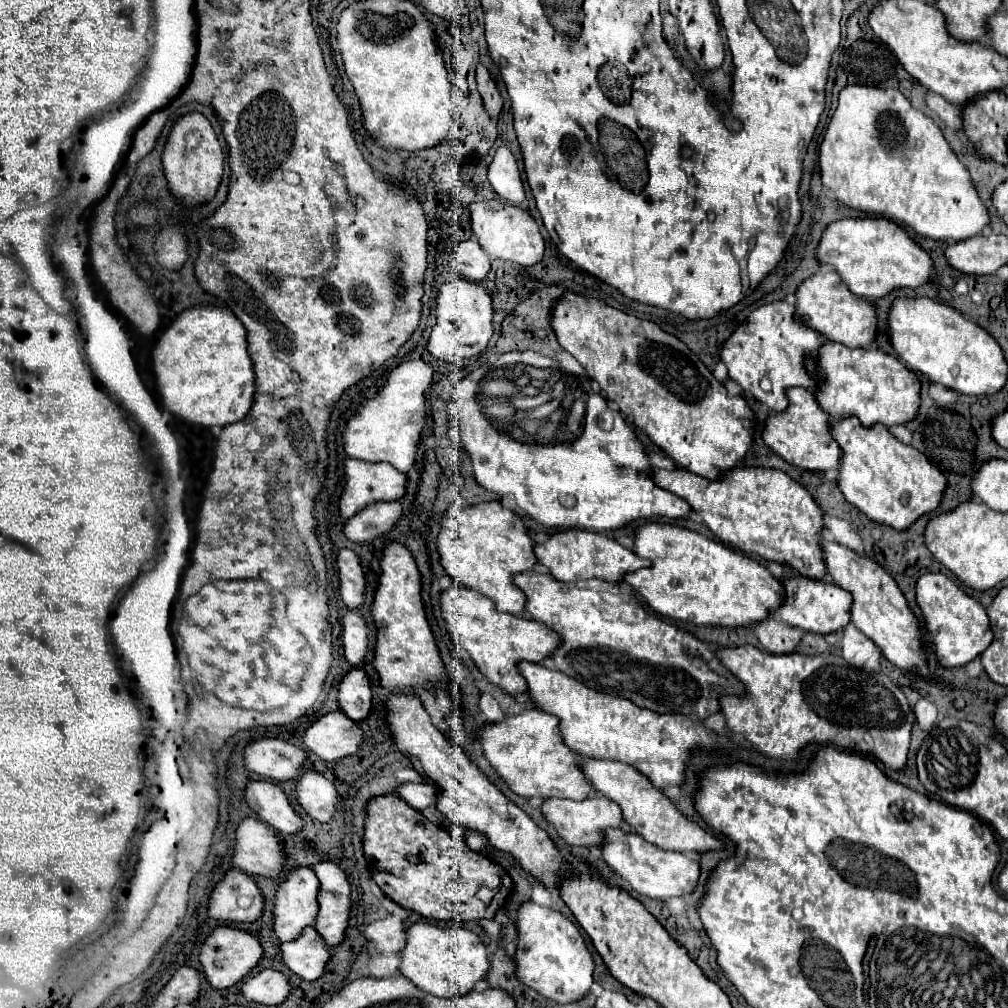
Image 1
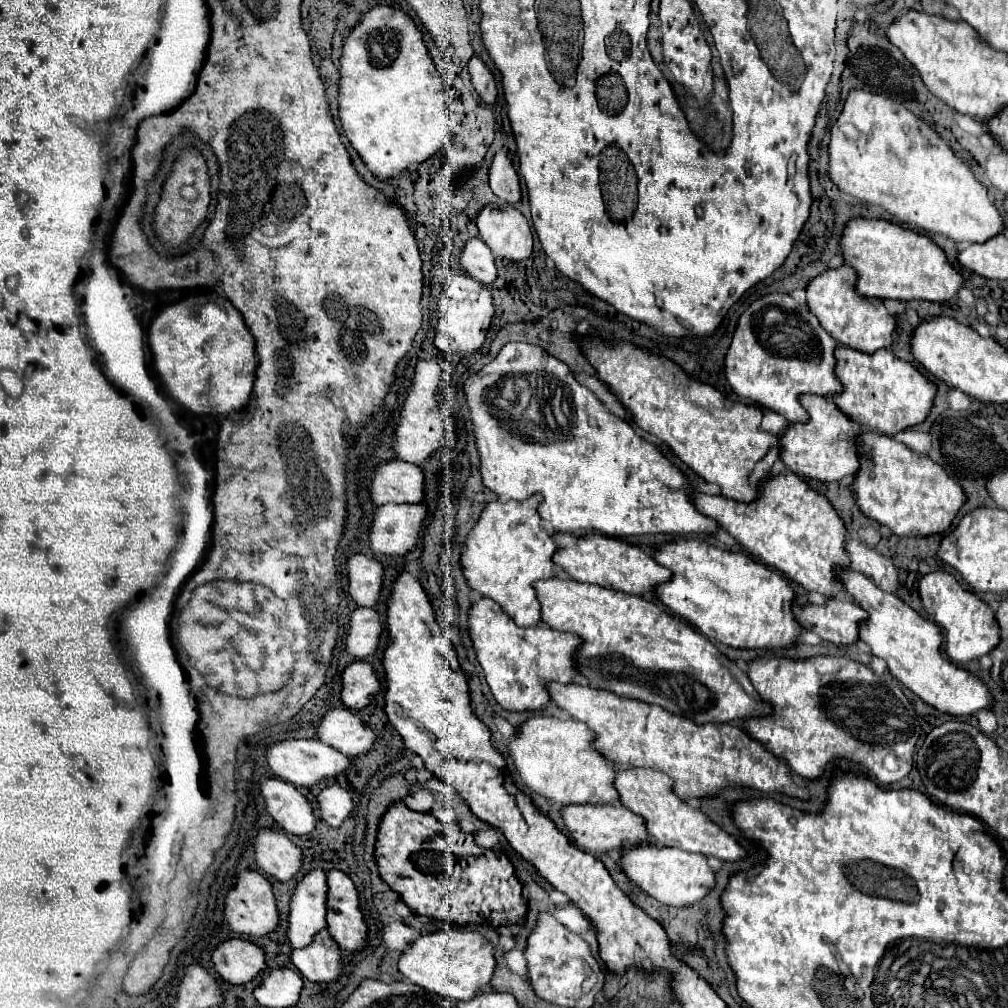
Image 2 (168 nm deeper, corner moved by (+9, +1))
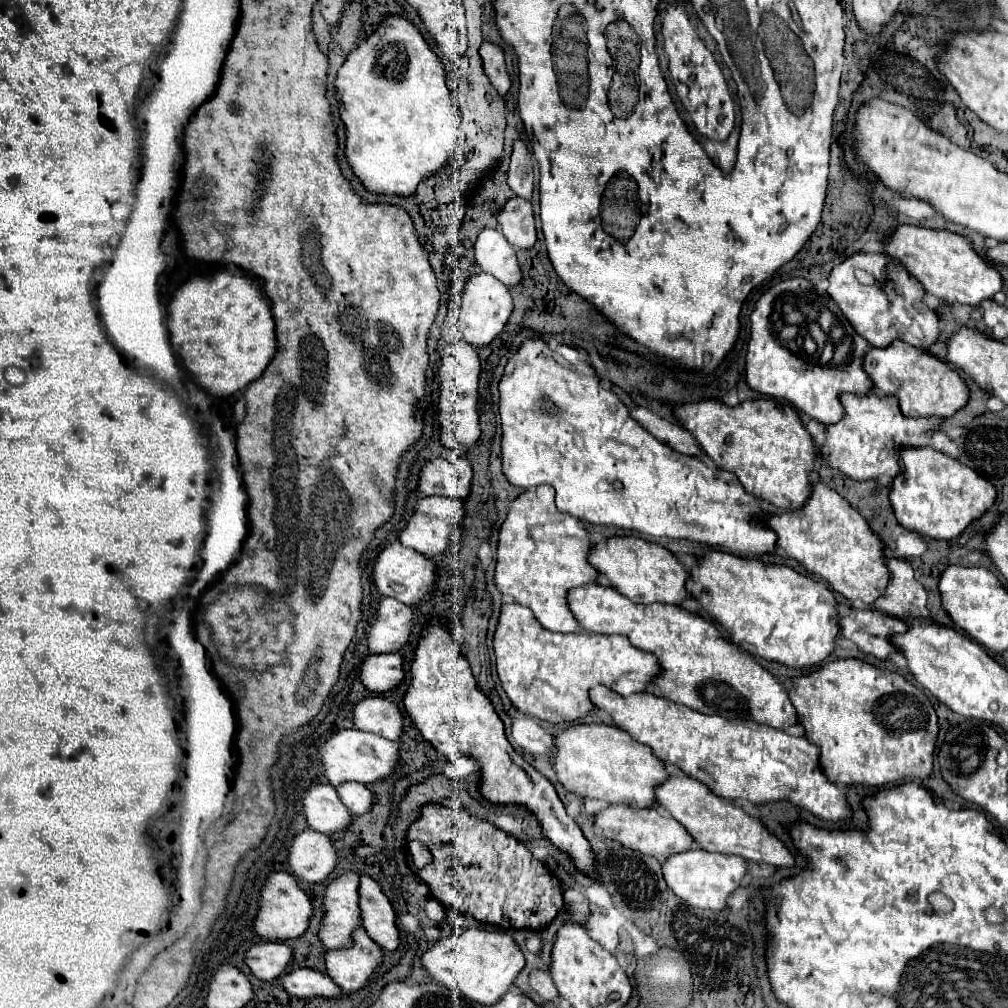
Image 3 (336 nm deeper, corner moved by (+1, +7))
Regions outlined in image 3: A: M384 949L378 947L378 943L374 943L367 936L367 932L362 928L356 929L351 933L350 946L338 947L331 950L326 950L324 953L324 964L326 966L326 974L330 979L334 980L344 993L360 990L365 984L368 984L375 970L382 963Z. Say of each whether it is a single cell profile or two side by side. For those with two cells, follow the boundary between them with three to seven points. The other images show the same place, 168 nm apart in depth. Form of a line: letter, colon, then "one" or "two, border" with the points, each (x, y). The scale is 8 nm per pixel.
A: one

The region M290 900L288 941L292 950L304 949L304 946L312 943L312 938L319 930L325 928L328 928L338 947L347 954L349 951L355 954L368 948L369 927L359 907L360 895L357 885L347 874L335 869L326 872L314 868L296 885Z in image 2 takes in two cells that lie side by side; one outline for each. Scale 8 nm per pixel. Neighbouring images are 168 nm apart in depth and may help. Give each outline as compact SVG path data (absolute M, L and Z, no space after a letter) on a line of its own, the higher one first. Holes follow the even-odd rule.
M314 868L296 885L288 915L288 941L292 950L304 949L319 930L328 928L327 895L327 875L321 869Z
M330 870L326 875L326 922L329 933L345 953L359 953L368 948L369 927L359 907L360 895L357 885L347 874L339 870Z

